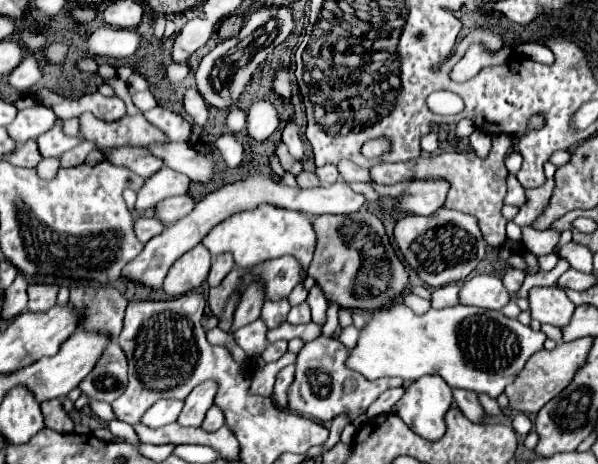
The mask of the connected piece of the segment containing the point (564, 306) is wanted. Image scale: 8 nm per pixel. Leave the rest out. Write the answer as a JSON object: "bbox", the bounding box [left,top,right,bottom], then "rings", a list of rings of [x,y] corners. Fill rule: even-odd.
{"bbox":[528,285,576,327],"rings":[[[556,285],[532,287],[528,293],[528,299],[530,299],[532,319],[538,319],[540,323],[550,323],[556,327],[564,327],[568,319],[572,319],[572,311],[576,309],[576,305],[568,299],[568,295]]]}

